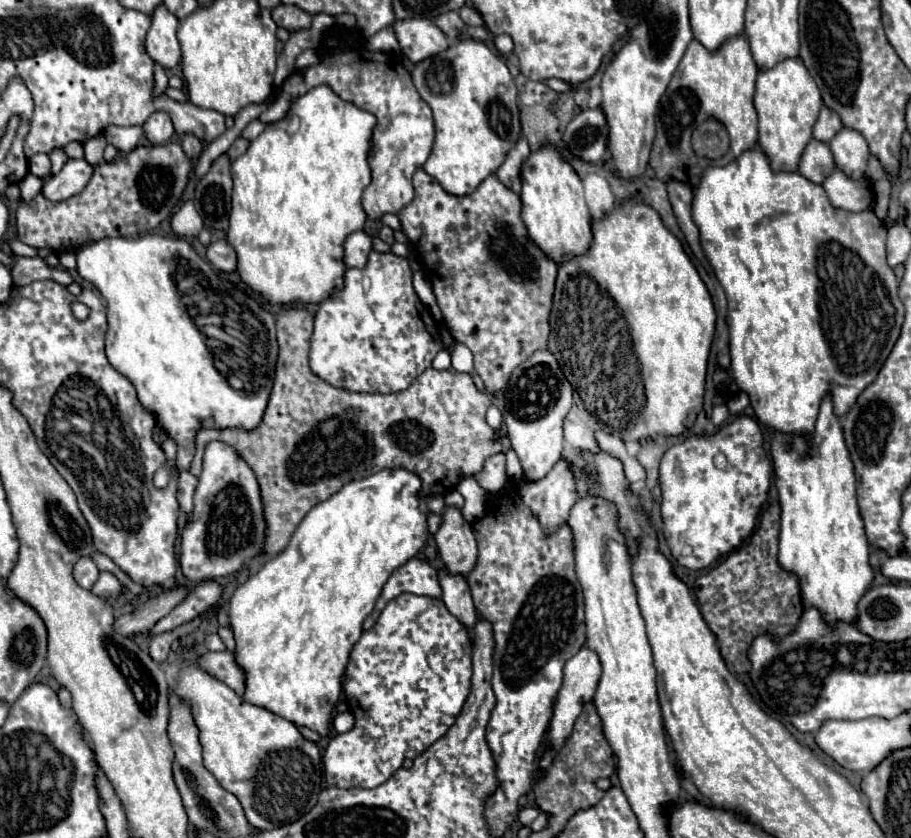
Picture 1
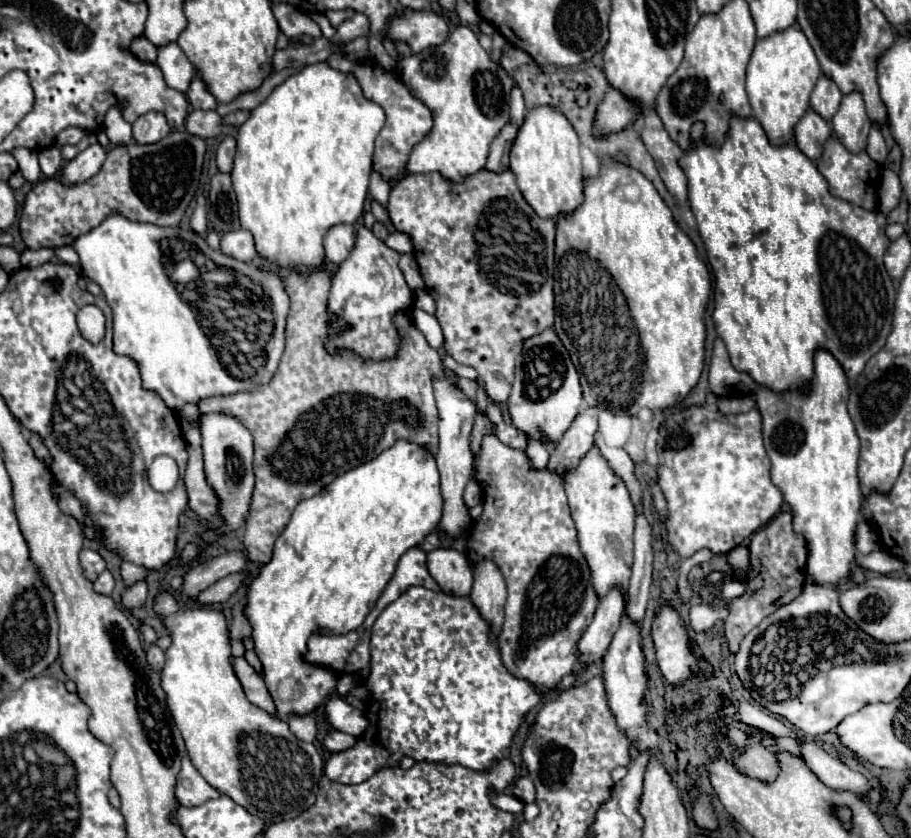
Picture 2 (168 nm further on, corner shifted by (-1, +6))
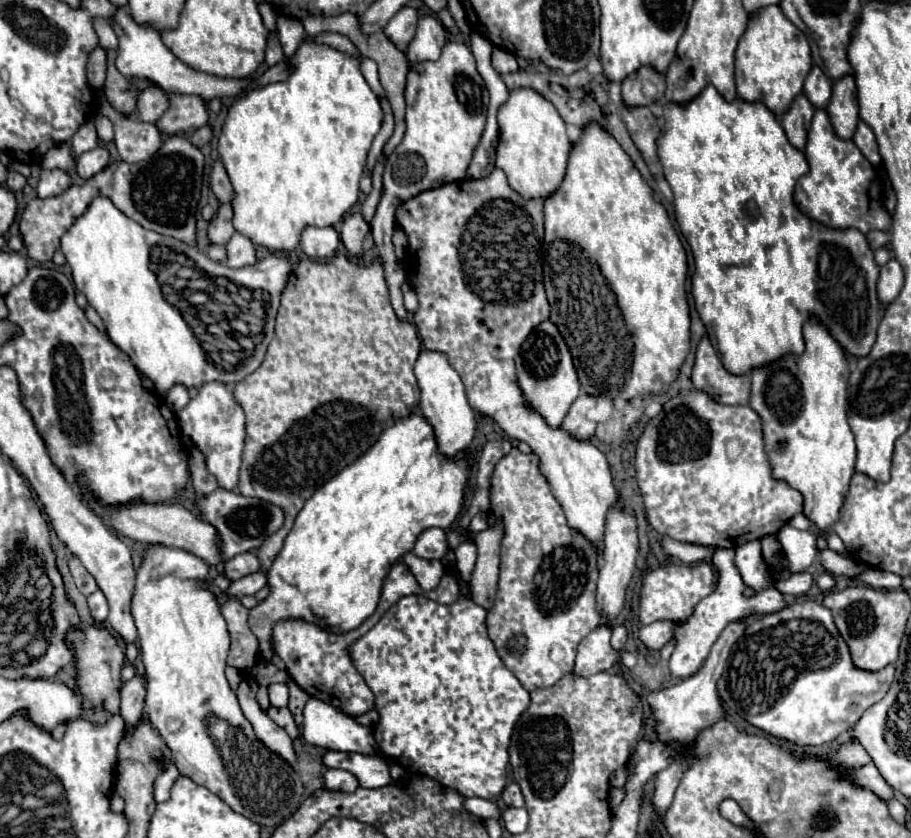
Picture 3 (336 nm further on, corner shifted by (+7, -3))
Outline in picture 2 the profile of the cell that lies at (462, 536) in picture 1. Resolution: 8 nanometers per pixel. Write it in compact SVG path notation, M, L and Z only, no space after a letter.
M444 367L440 377L434 377L434 397L436 397L436 407L440 413L440 445L436 453L436 463L440 471L440 481L442 481L442 495L444 495L444 513L440 519L440 529L448 537L462 537L464 529L470 521L468 509L462 501L462 493L466 483L472 479L472 463L474 455L470 451L470 435L472 435L472 425L476 419L476 403L466 397L466 393L458 387L458 375L450 369Z

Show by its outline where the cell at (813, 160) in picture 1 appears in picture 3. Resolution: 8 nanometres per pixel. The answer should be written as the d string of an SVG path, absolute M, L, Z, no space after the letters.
M804 94L796 96L790 110L780 116L780 124L782 124L790 144L794 144L794 148L798 148L800 152L804 152L804 148L806 148L812 116L814 116L814 106L806 100Z

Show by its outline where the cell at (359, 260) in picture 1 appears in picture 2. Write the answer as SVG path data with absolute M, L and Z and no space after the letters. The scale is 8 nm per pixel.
M334 225L330 231L324 235L324 255L330 263L342 263L352 247L354 247L354 227L352 225Z

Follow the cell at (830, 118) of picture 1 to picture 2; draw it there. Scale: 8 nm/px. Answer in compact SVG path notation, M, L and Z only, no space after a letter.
M820 75L820 79L814 85L814 91L810 95L812 109L818 111L818 115L822 115L826 121L830 121L832 115L838 111L840 101L842 101L842 93L838 91L836 83L830 77Z

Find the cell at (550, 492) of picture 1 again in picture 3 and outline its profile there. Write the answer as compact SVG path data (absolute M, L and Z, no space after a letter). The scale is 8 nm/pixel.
M580 394L578 400L572 404L570 412L566 414L564 422L562 422L562 430L568 432L570 436L574 436L576 440L590 440L594 436L596 424L592 420L588 420L588 410L594 408L596 398L588 396L588 394Z

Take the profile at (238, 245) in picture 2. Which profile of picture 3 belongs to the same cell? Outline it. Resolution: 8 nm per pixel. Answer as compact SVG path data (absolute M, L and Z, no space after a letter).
M236 232L232 240L226 244L226 266L242 268L254 262L256 262L256 246L246 236Z

